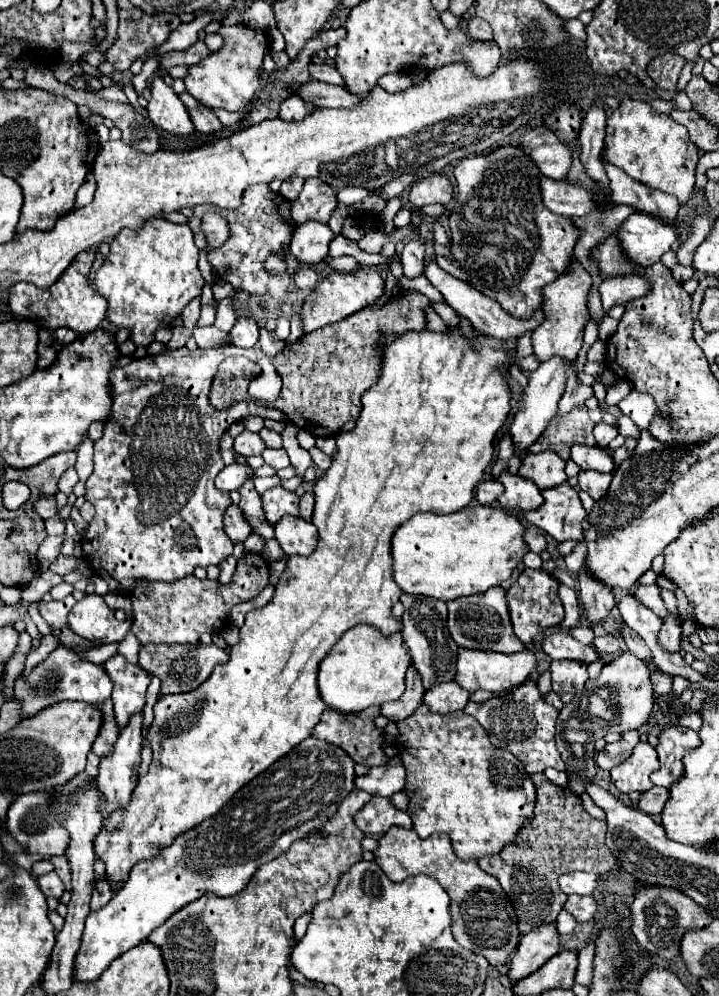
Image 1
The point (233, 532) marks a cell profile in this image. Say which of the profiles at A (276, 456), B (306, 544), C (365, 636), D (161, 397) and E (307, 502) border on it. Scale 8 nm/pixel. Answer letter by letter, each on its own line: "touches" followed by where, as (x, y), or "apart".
A: apart
B: apart
C: apart
D: touches (223, 527)
E: apart

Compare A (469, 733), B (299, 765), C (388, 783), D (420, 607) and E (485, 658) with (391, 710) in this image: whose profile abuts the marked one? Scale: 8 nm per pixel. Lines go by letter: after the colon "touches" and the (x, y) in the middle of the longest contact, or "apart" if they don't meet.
A: touches (411, 715)
B: apart
C: apart
D: touches (419, 676)
E: apart

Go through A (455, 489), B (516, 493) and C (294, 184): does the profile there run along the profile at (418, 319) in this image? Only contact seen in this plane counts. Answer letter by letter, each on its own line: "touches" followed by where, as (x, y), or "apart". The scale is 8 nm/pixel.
A: touches (369, 387)
B: apart
C: apart

